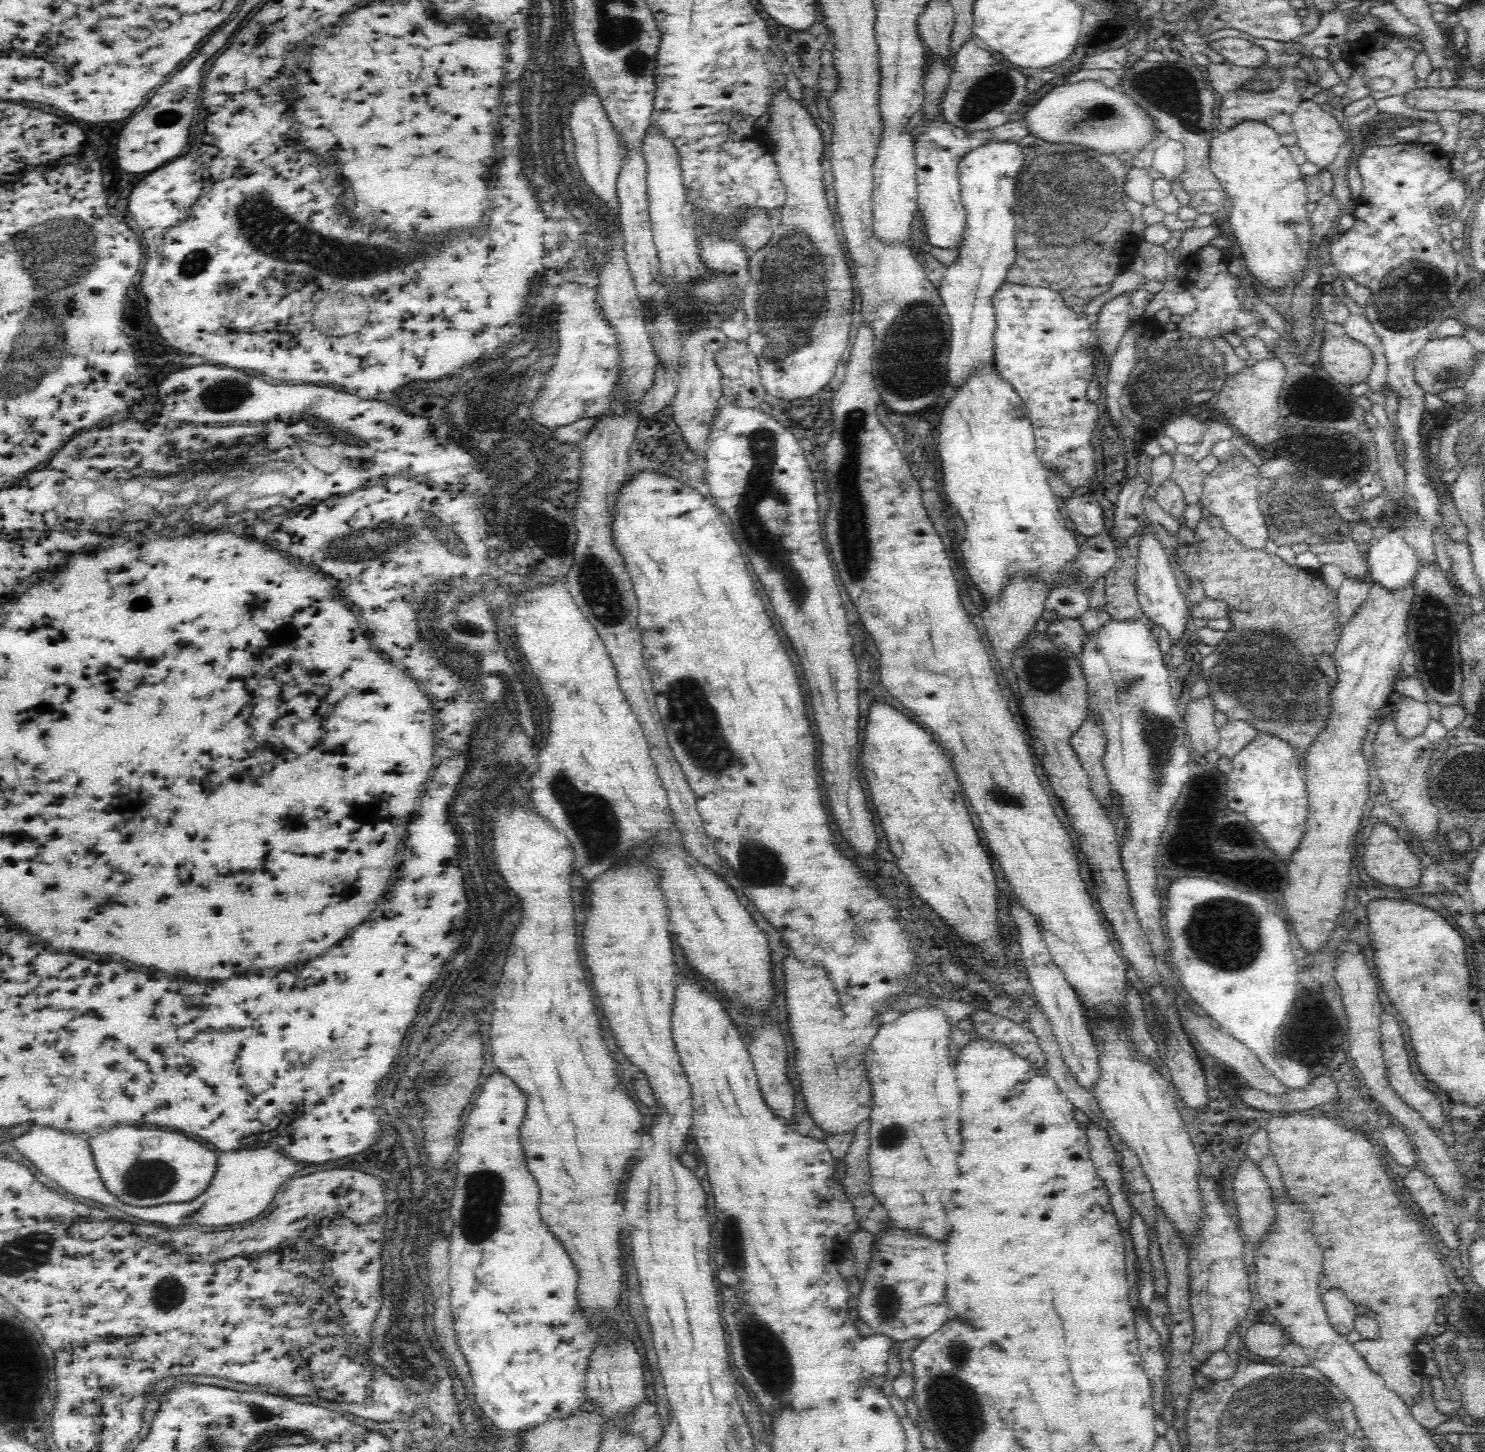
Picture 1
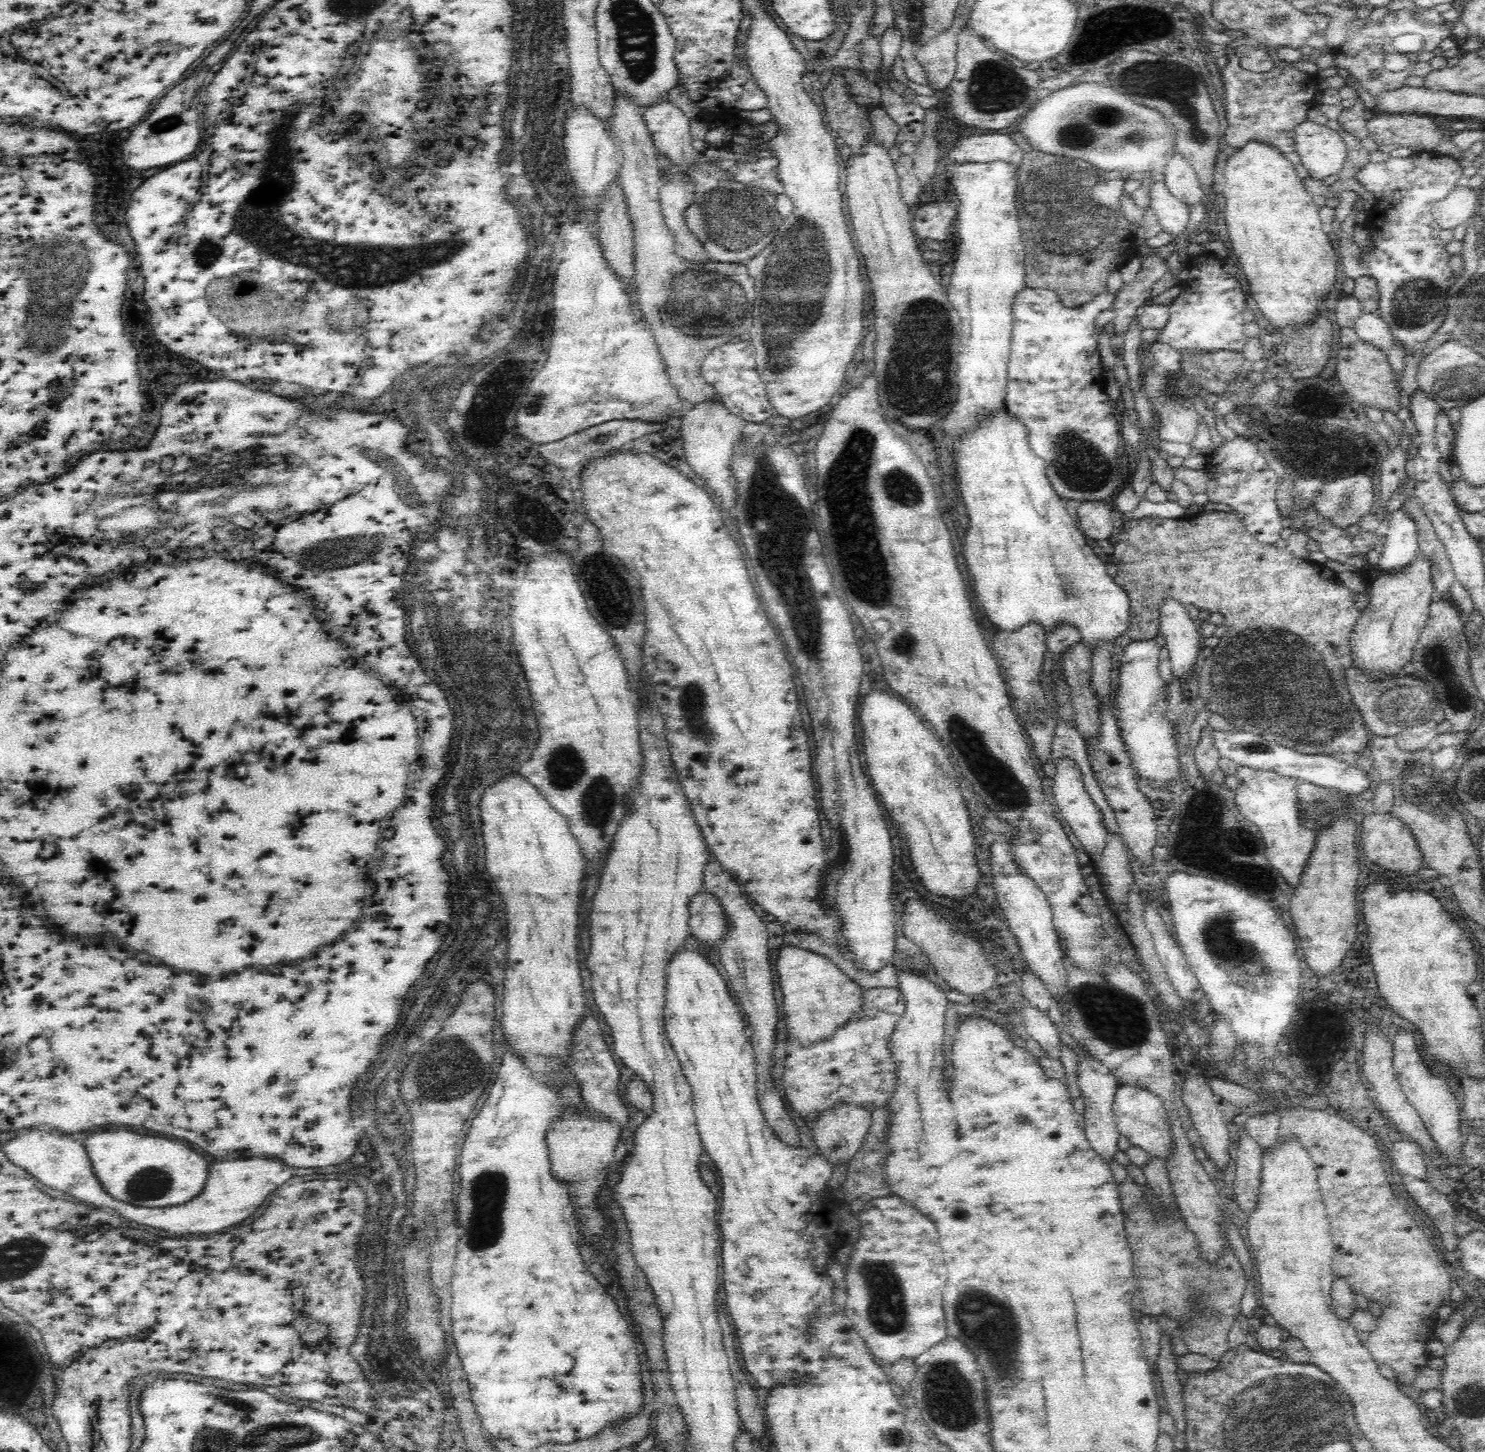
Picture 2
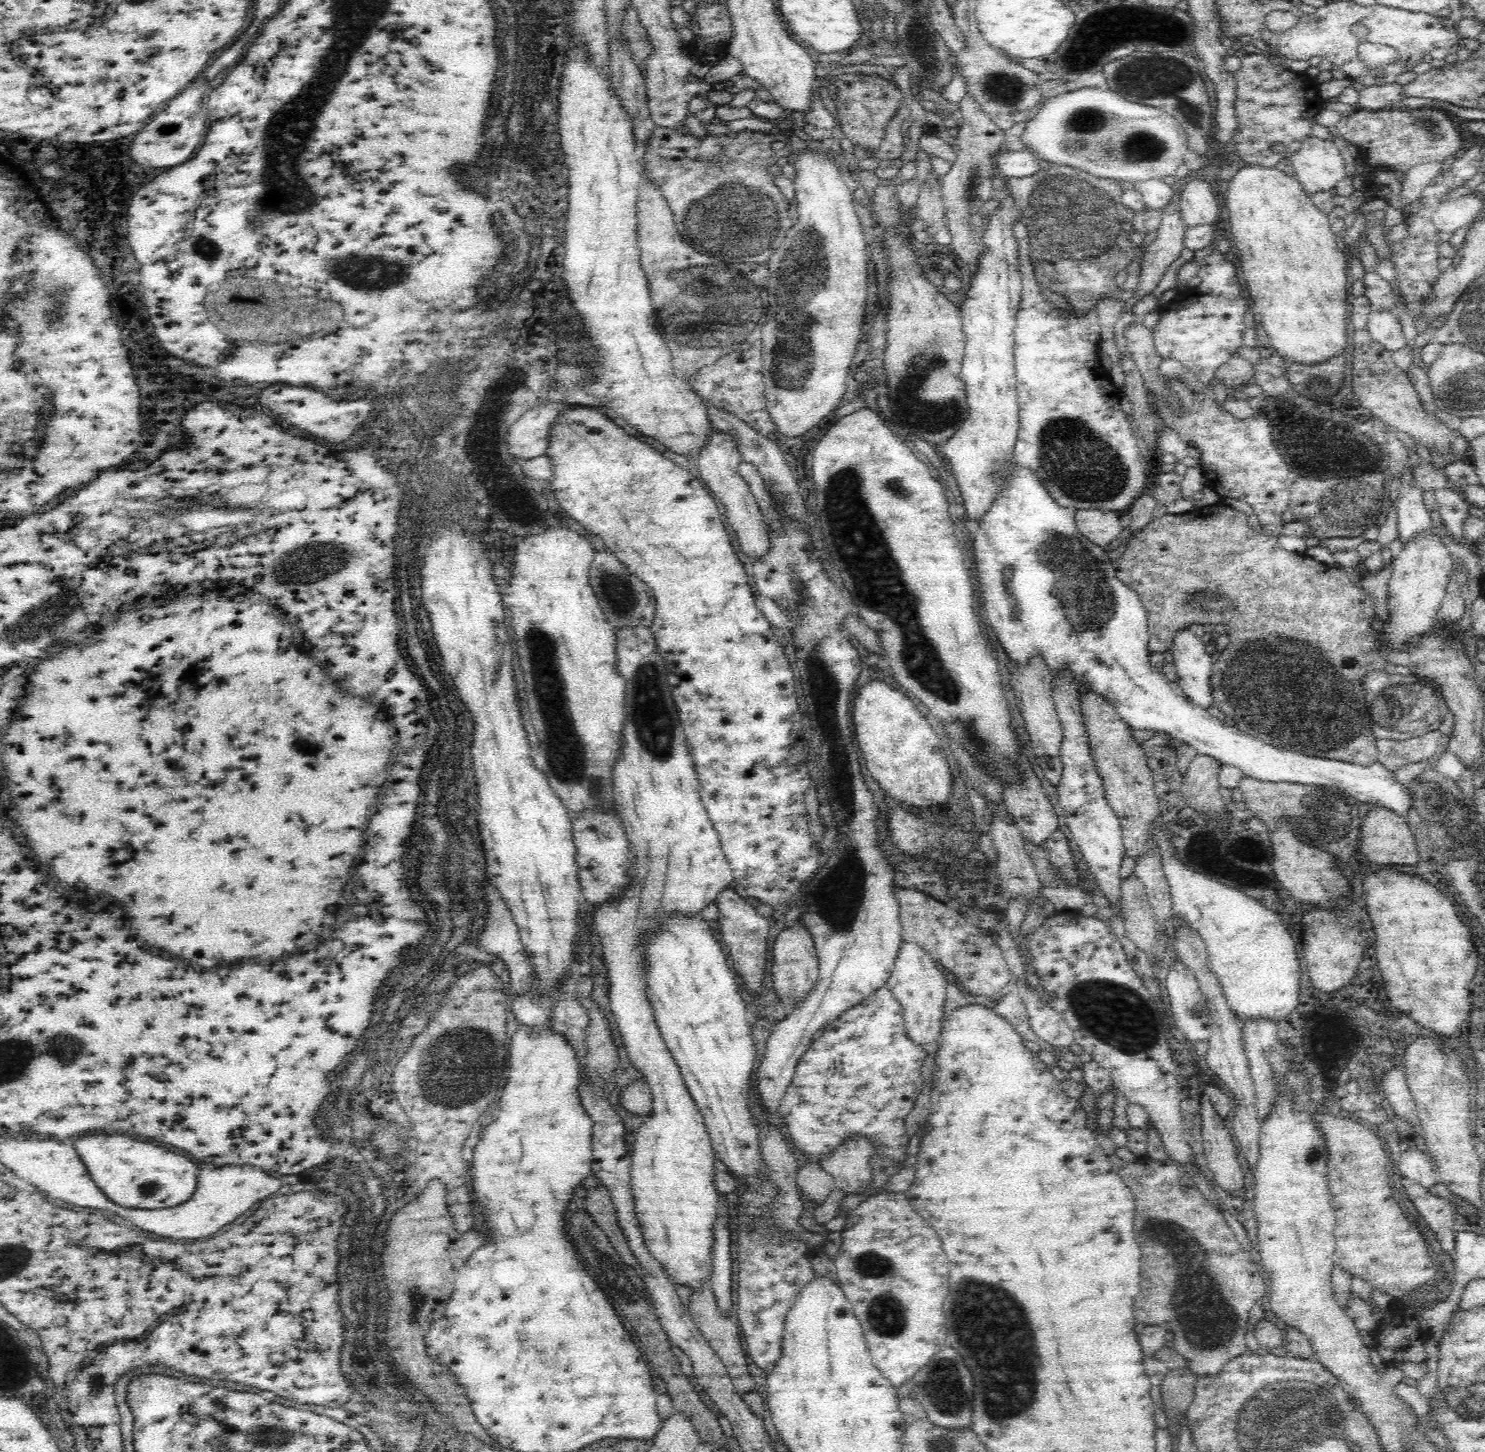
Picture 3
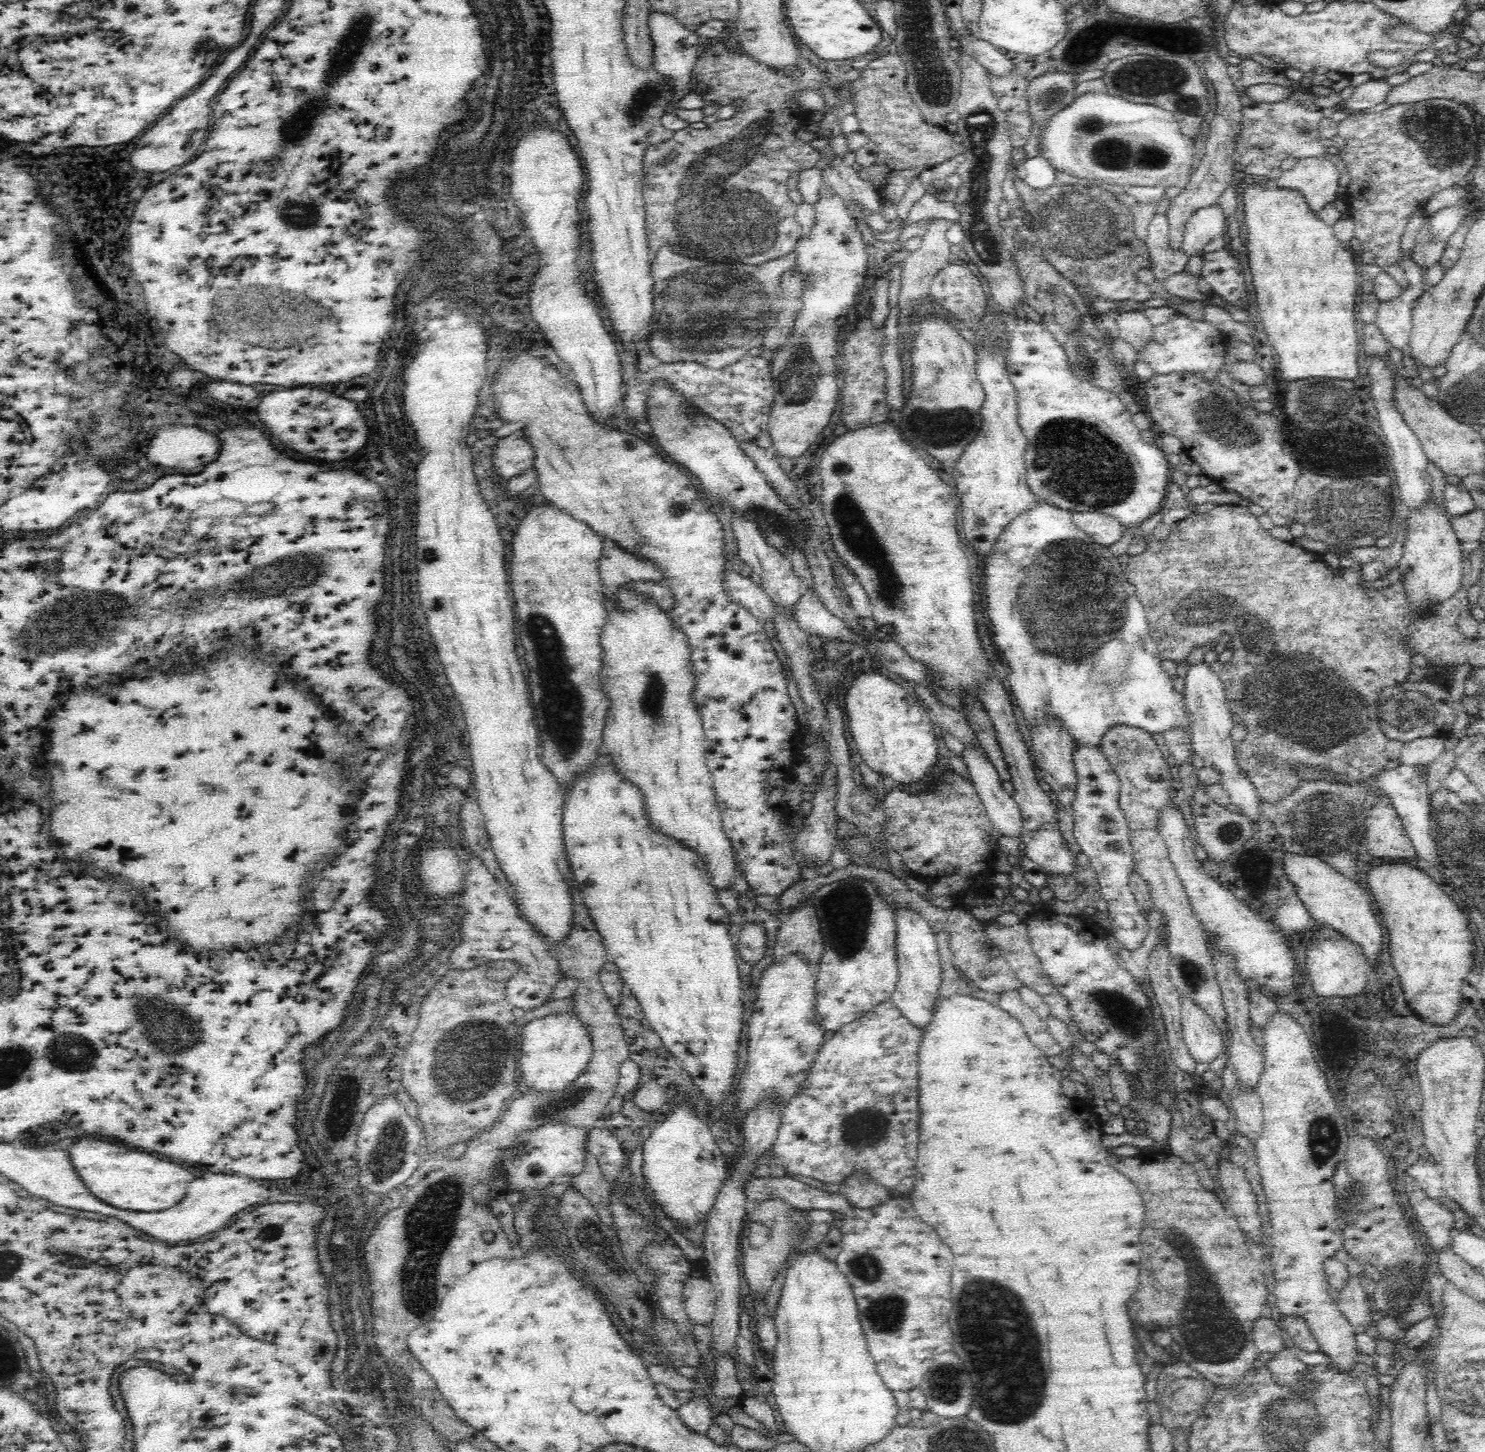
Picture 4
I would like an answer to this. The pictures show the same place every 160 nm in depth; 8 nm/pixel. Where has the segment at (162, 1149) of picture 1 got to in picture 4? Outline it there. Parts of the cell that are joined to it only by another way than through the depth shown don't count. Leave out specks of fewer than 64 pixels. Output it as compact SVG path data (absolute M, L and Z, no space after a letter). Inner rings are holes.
M80 1140L68 1148L68 1159L80 1180L88 1186L88 1190L102 1202L122 1208L122 1210L138 1210L138 1212L158 1212L164 1208L172 1208L178 1204L195 1178L178 1164L168 1160L158 1160L146 1152L124 1150L116 1144L100 1142L100 1140Z

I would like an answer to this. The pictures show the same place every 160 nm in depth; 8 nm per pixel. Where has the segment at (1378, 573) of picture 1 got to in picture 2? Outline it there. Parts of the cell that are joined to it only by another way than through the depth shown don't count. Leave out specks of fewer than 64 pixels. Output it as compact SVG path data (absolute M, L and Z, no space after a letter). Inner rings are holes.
M1404 508L1392 515L1379 565L1383 572L1396 572L1416 560L1420 526Z

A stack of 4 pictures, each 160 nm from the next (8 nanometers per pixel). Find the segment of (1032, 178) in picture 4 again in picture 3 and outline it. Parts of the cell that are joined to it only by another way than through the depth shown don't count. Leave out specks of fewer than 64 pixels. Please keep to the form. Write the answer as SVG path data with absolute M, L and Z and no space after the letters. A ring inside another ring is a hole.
M1005 148L995 158L997 170L1006 178L1034 176L1041 171L1037 156L1028 149L1012 153Z

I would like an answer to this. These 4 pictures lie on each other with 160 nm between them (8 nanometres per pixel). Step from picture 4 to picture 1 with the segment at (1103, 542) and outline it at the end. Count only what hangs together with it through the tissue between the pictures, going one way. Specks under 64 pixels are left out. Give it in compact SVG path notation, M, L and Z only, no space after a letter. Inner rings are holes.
M1092 493L1068 498L1063 507L1068 522L1080 534L1093 537L1105 532L1103 508Z

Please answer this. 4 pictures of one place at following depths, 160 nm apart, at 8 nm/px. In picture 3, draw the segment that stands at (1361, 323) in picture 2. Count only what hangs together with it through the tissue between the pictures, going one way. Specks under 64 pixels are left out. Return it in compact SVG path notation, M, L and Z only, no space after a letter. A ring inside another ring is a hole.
M1391 309L1373 310L1368 317L1367 329L1376 342L1386 350L1394 352L1410 347L1410 342L1405 337L1399 318L1392 313Z

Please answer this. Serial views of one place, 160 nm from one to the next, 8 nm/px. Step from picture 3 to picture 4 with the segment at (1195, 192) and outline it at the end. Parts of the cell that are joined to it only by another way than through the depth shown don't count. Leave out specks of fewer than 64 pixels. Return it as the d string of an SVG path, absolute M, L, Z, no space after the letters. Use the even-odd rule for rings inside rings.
M1219 205L1197 210L1186 223L1180 250L1189 258L1203 257L1205 248L1218 237L1227 237L1227 221Z

